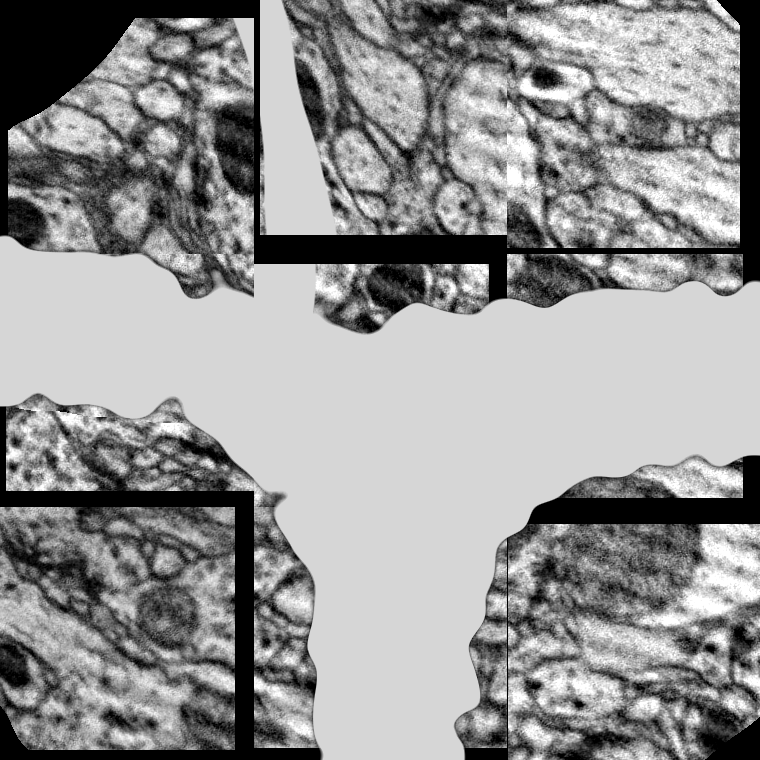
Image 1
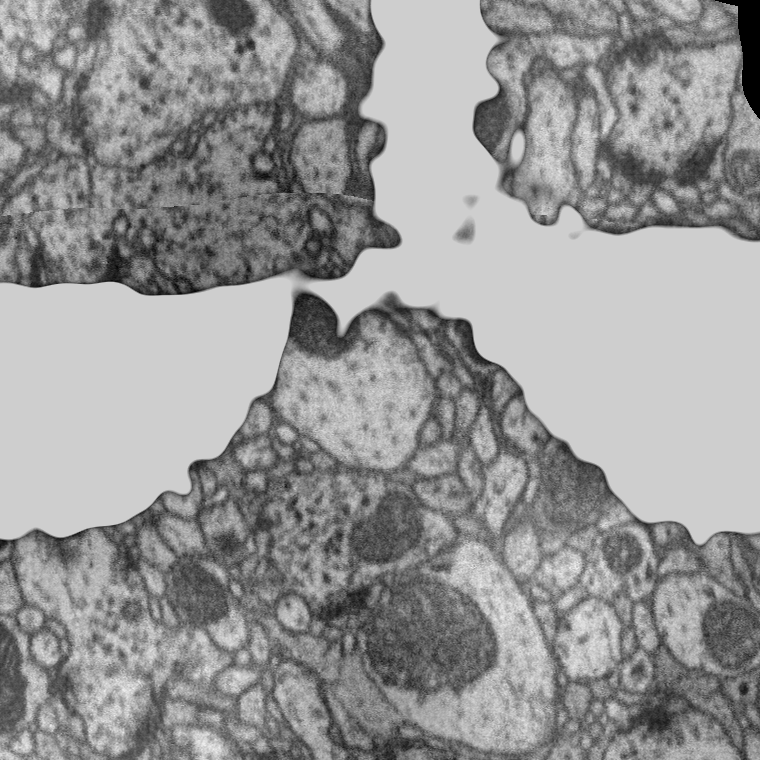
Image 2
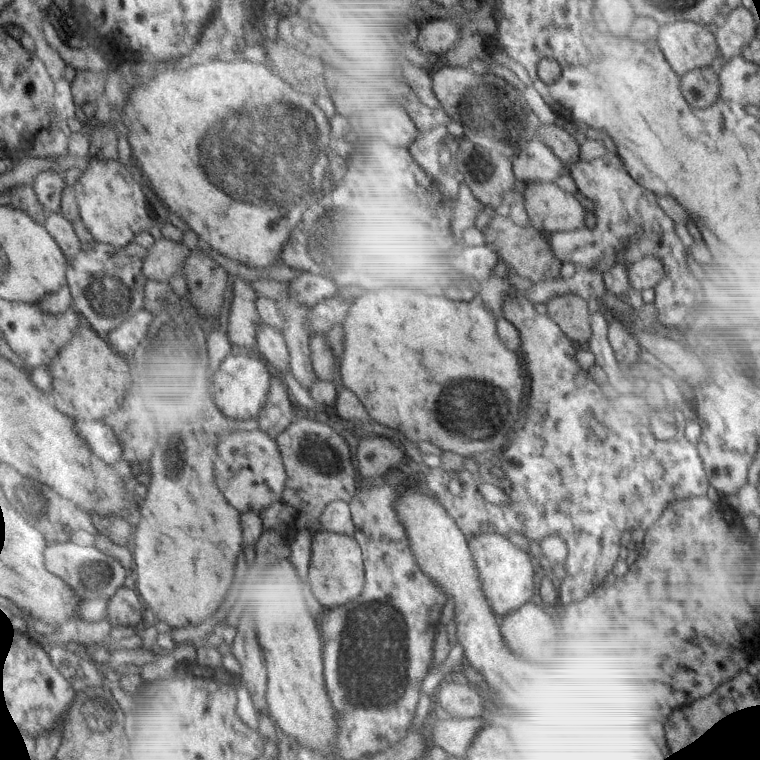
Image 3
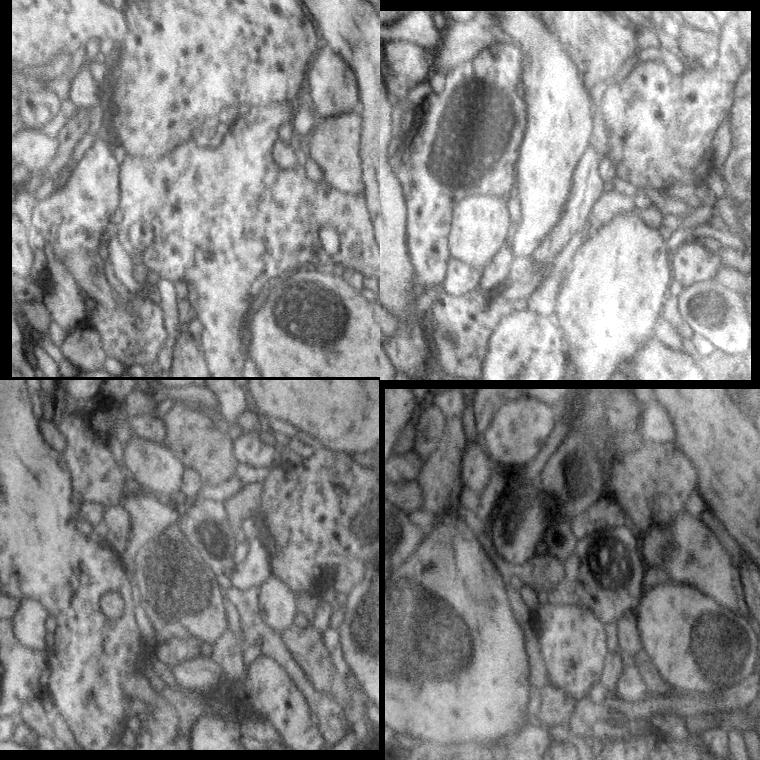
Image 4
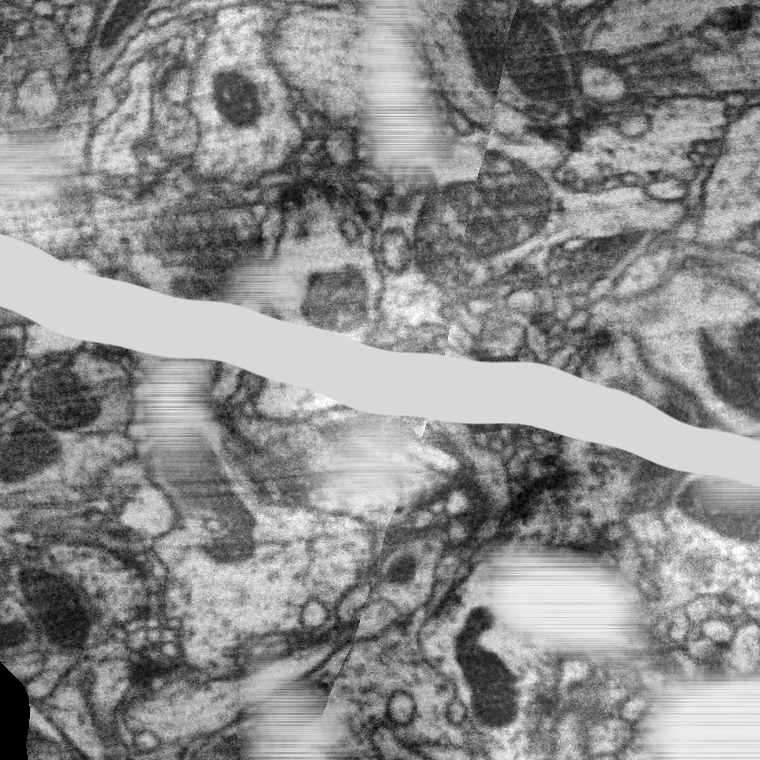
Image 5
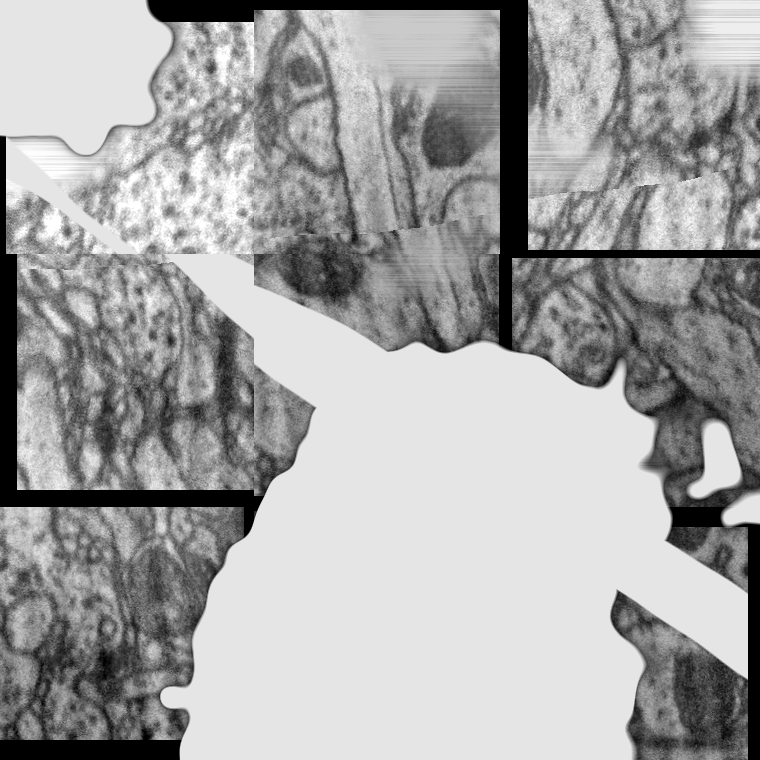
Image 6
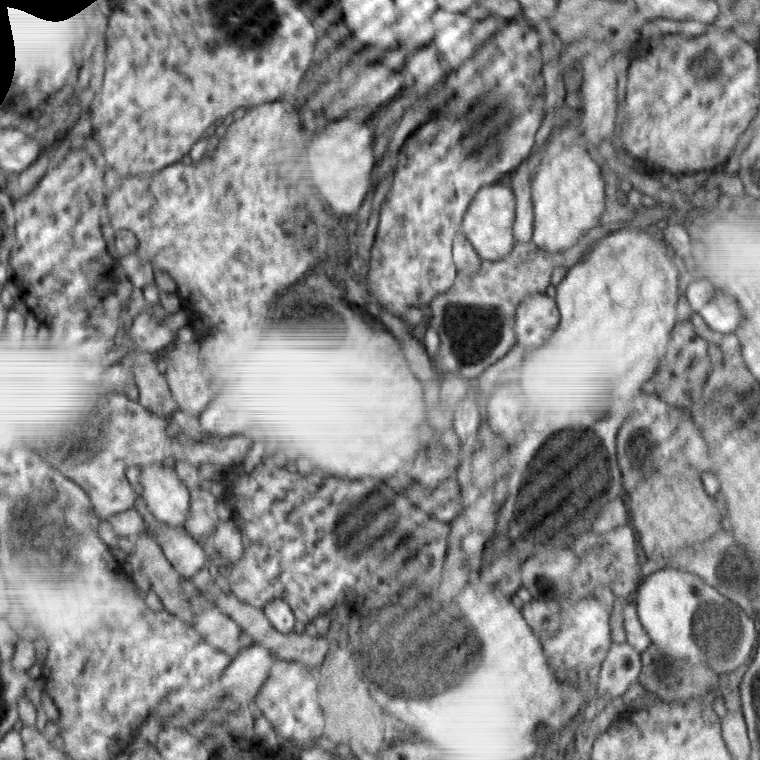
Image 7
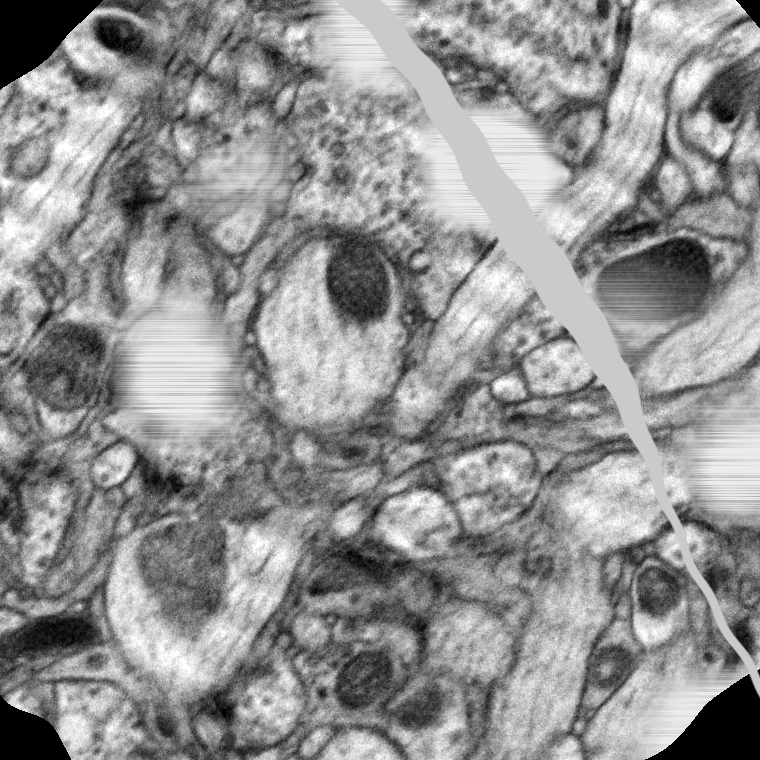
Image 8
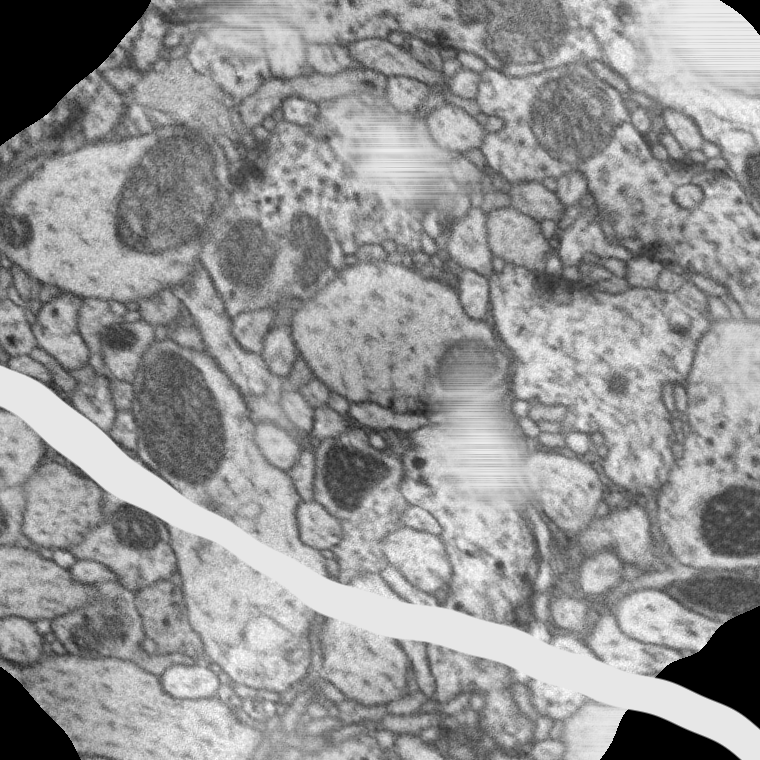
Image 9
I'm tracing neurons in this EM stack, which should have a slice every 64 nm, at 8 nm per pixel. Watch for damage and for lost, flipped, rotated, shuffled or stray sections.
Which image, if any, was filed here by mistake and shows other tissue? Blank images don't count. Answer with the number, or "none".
5

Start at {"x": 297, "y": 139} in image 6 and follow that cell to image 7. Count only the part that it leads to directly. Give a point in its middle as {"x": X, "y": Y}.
{"x": 341, "y": 164}

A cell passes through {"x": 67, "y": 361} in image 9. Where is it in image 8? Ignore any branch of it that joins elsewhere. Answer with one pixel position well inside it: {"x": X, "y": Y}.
{"x": 271, "y": 702}

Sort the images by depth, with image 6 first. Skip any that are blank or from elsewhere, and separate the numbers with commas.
6, 8, 4, 3, 2, 1, 7, 9

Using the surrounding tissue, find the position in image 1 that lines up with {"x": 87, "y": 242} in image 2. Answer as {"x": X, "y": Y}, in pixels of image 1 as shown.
{"x": 61, "y": 483}

